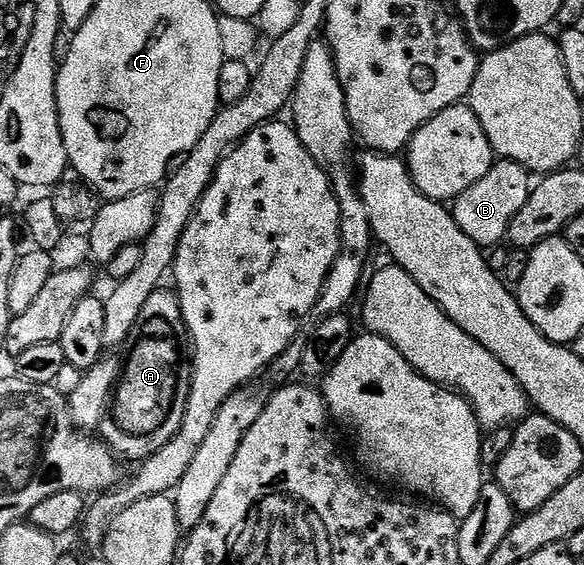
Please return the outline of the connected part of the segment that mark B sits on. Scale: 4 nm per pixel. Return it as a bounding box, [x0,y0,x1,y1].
[451,160,531,247]

